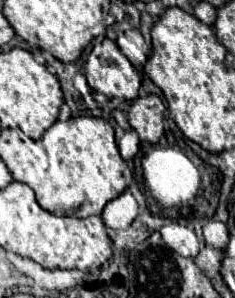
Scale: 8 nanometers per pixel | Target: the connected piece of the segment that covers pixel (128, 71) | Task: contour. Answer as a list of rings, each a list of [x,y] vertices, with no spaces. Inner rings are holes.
[[[107,37],[95,43],[85,61],[83,73],[93,91],[125,101],[137,99],[142,75],[119,51],[117,43]]]

